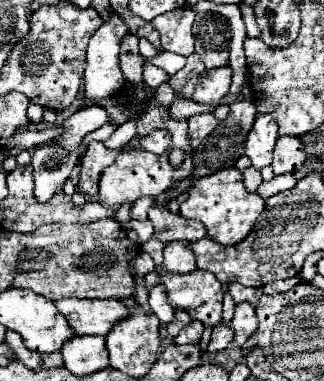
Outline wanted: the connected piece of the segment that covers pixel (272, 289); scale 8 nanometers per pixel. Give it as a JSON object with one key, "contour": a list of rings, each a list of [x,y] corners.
{"contour":[[[293,277],[293,279],[287,279],[287,281],[275,281],[275,283],[269,283],[267,287],[263,287],[263,293],[267,293],[267,295],[277,295],[277,293],[289,291],[289,289],[295,287],[295,285],[297,285],[295,277]]]}

